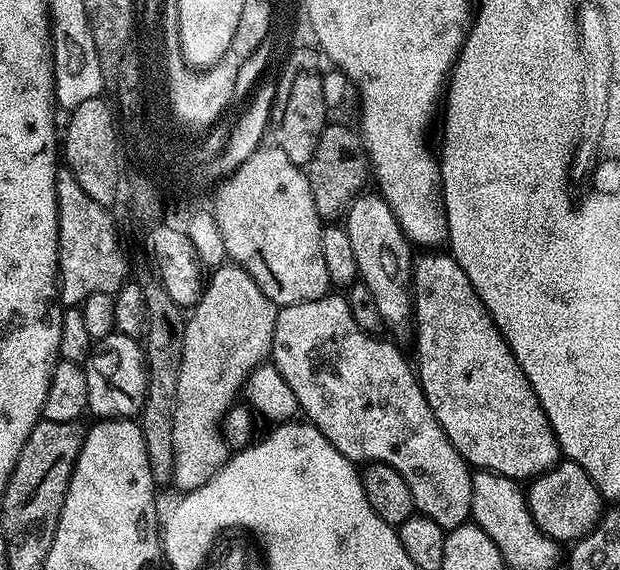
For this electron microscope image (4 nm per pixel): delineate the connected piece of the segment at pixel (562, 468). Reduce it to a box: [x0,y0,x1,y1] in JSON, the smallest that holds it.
[525,459,604,542]

